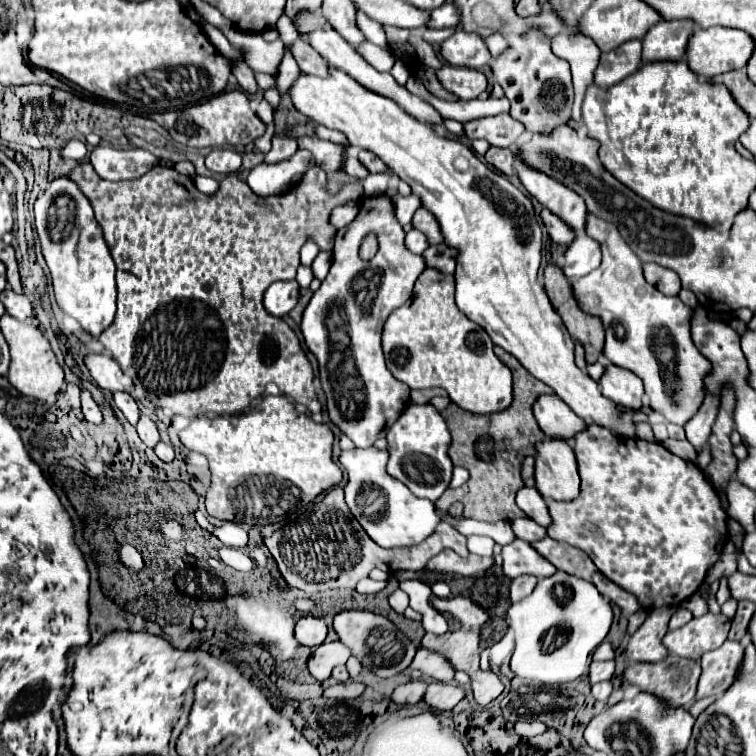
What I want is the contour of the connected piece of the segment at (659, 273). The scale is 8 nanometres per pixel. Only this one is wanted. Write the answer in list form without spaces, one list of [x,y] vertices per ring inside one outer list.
[[[645,264],[643,272],[645,272],[645,280],[649,284],[653,284],[655,288],[659,288],[659,292],[663,292],[667,296],[677,296],[679,294],[681,284],[679,284],[679,276],[675,276],[675,272],[667,270],[667,268],[661,268],[657,264]]]

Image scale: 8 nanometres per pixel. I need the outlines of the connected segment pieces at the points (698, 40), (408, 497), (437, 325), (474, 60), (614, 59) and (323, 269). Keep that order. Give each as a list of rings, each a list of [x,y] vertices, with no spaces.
[[[721,26],[707,28],[707,30],[695,28],[695,32],[689,40],[689,48],[687,48],[687,62],[695,74],[699,74],[703,78],[711,78],[711,76],[717,76],[723,72],[741,70],[747,64],[747,60],[751,58],[753,50],[755,50],[755,40],[743,30],[721,28]]]
[[[371,446],[367,450],[355,448],[353,452],[341,452],[341,464],[349,476],[345,484],[345,502],[375,544],[383,548],[413,546],[433,534],[435,526],[441,522],[435,506],[429,500],[413,496],[405,484],[385,472],[387,450]]]
[[[427,268],[415,282],[413,296],[407,304],[397,308],[383,326],[383,352],[391,374],[405,382],[409,388],[445,388],[449,398],[467,412],[493,414],[505,410],[513,400],[511,370],[495,356],[489,334],[471,322],[455,304],[455,278],[453,274]]]
[[[457,30],[451,38],[447,38],[441,44],[441,54],[453,66],[467,66],[475,70],[483,68],[491,58],[483,38],[477,32],[465,30]]]
[[[629,40],[619,48],[601,54],[599,66],[595,70],[595,84],[609,88],[611,84],[621,82],[641,66],[641,42]]]
[[[319,252],[317,258],[311,264],[315,278],[323,280],[327,276],[327,272],[329,272],[329,264],[331,264],[331,252]]]

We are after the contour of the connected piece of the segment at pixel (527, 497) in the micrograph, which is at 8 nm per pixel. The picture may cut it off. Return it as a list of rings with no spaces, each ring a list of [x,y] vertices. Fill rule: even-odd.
[[[523,486],[516,494],[516,504],[526,516],[535,520],[539,525],[547,528],[547,524],[551,524],[547,504],[545,504],[545,500],[541,498],[541,494],[535,488]]]

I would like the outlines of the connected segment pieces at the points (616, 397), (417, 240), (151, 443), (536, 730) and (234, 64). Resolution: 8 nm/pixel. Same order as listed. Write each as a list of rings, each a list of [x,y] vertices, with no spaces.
[[[609,366],[607,372],[601,378],[601,392],[603,396],[607,396],[609,400],[631,408],[631,410],[641,410],[643,408],[643,384],[637,376],[633,376],[633,372],[627,372],[625,368],[619,366]]]
[[[411,228],[411,230],[407,232],[405,244],[407,244],[407,248],[409,248],[411,252],[415,252],[415,254],[423,254],[423,252],[425,252],[425,248],[429,246],[429,242],[427,242],[427,236],[425,236],[423,232],[415,230],[415,228]]]
[[[141,416],[139,424],[137,424],[137,432],[139,432],[139,438],[149,446],[149,448],[155,448],[159,442],[161,442],[161,436],[159,436],[159,430],[155,426],[155,422],[149,418],[149,416]]]
[[[537,719],[520,720],[514,725],[515,732],[521,736],[521,738],[532,738],[541,735],[546,729],[545,723]]]
[[[231,60],[231,70],[233,70],[233,76],[237,78],[237,82],[241,84],[241,88],[249,94],[257,92],[257,84],[255,84],[255,78],[253,78],[253,70],[243,62],[243,60]]]

